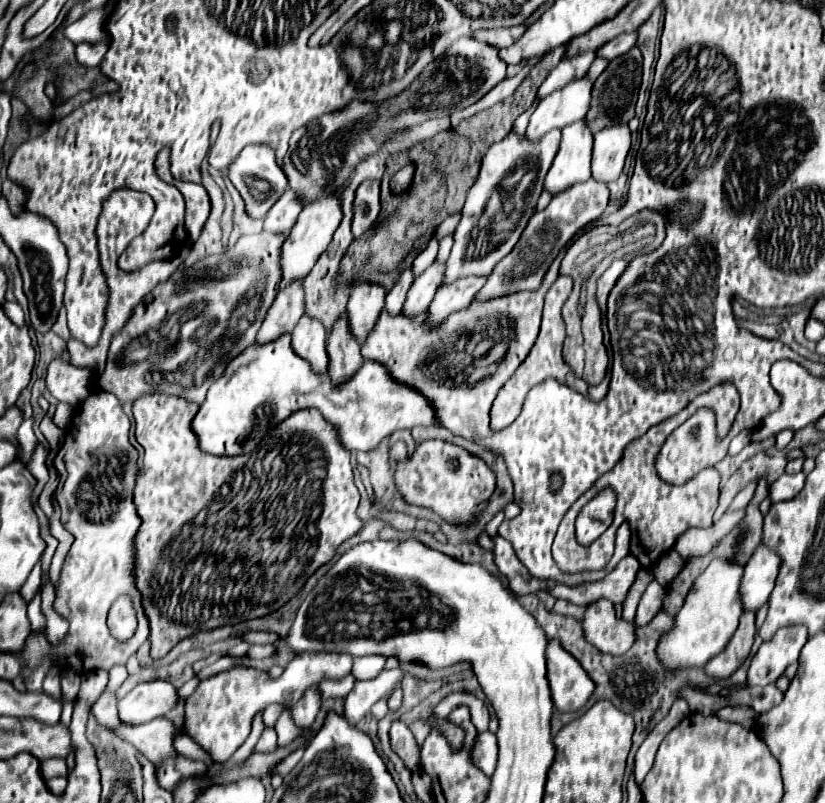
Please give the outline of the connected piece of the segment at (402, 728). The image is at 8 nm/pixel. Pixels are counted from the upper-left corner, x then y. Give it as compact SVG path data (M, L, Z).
M395 720L389 730L389 736L391 736L391 750L405 762L405 766L409 770L417 768L419 766L419 746L411 730L403 722Z

